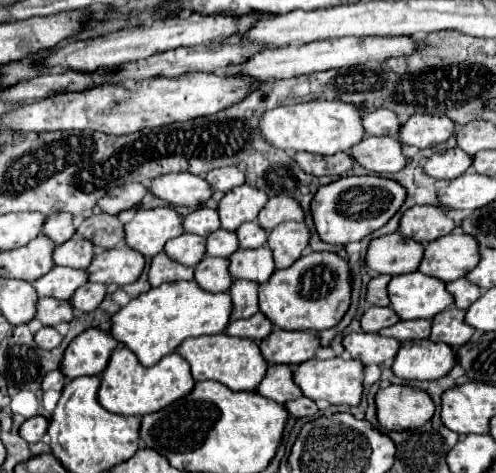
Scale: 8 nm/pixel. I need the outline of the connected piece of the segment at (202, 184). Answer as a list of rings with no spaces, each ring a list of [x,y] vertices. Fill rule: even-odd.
[[[166,174],[158,176],[148,186],[150,194],[168,202],[170,206],[202,206],[210,196],[210,188],[206,186],[206,180],[194,174]]]

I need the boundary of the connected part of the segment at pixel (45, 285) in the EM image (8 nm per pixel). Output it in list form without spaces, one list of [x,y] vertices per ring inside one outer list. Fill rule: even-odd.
[[[54,266],[48,274],[32,282],[38,296],[52,296],[58,300],[70,300],[78,286],[86,284],[86,272],[66,266]]]

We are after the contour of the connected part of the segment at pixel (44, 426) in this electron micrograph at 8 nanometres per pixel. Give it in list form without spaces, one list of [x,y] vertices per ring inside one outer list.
[[[32,416],[32,418],[22,422],[18,432],[28,444],[34,444],[46,434],[46,430],[48,430],[48,420],[44,416]]]

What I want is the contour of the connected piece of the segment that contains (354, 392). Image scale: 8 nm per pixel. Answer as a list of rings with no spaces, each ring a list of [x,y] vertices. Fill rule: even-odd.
[[[328,358],[328,360],[306,360],[302,366],[296,366],[294,370],[294,384],[302,390],[302,394],[310,400],[328,400],[330,404],[348,404],[358,406],[362,398],[362,370],[364,366],[360,362],[354,362],[352,358]]]

